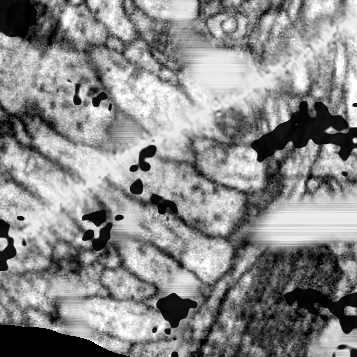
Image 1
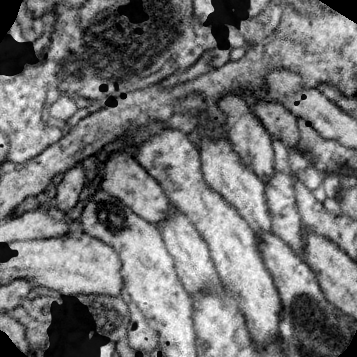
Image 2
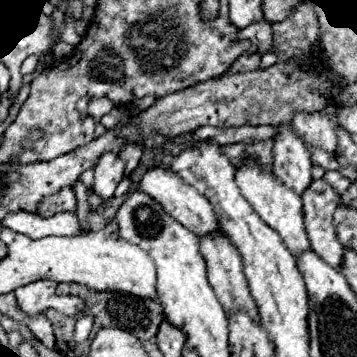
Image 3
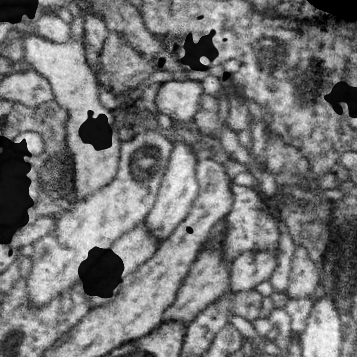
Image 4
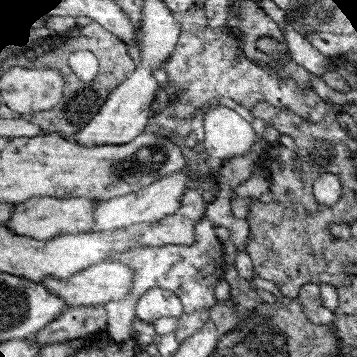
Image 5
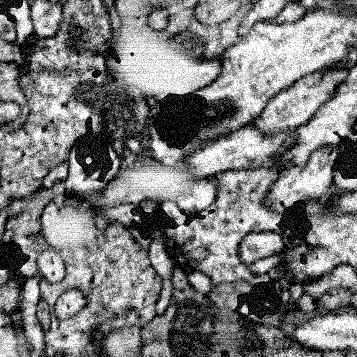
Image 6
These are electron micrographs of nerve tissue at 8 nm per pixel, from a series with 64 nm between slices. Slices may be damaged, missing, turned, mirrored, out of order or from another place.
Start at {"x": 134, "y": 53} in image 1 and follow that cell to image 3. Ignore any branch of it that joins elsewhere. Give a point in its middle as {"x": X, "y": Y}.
{"x": 170, "y": 341}

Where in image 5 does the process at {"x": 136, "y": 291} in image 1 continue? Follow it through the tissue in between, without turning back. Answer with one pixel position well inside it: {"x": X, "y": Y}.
{"x": 194, "y": 352}

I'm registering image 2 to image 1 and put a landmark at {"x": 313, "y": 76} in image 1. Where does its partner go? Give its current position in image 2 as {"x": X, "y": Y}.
{"x": 12, "y": 216}

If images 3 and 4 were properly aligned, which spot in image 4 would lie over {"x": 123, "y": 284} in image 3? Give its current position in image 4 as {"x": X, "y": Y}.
{"x": 81, "y": 159}

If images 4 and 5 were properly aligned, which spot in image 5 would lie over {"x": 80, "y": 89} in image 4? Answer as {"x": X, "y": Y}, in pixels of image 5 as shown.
{"x": 157, "y": 56}

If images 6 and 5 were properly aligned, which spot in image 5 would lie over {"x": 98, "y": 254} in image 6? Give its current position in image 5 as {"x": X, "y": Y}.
{"x": 282, "y": 210}

